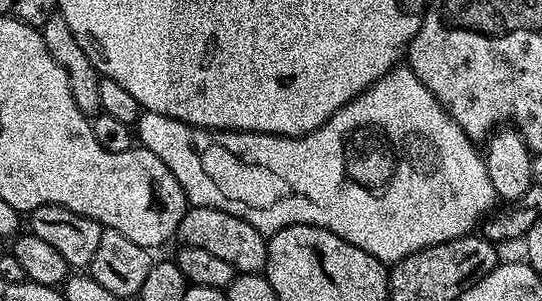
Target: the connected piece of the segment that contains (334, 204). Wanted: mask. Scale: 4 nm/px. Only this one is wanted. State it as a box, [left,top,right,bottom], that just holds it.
[135,65,499,265]

